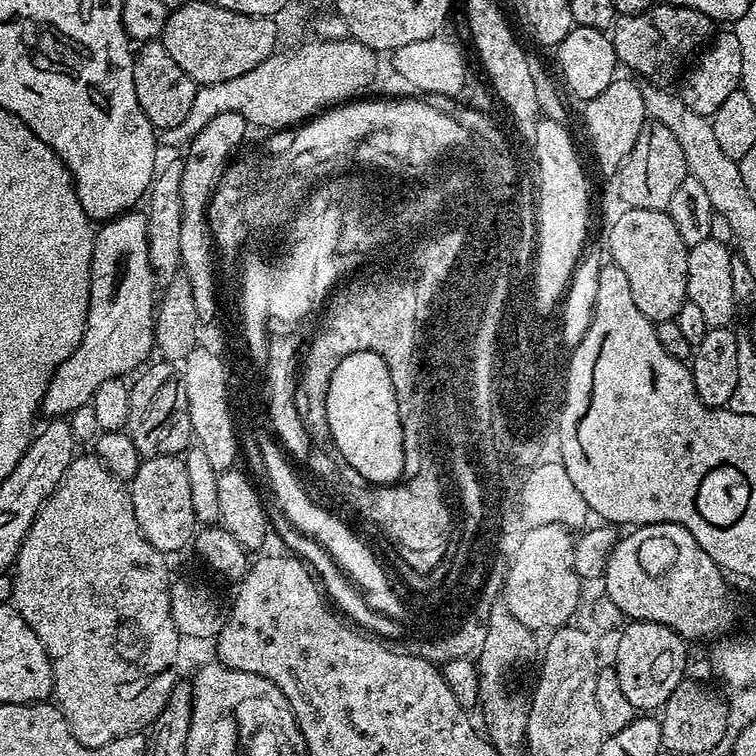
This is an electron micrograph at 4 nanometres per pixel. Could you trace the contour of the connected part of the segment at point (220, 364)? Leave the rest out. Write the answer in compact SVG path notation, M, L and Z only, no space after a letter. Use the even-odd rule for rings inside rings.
M195 346L190 350L189 356L182 363L192 434L199 448L206 450L210 463L218 473L237 467L238 457L242 452L238 436L236 440L237 421L234 419L234 408L230 403L228 374L225 357L219 351L212 351L203 346Z

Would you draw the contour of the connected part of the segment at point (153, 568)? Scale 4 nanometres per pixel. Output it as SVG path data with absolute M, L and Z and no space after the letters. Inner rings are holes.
M76 454L65 472L65 476L58 482L57 488L46 497L44 504L37 510L37 516L29 528L21 550L17 555L12 576L11 603L26 618L30 630L38 634L44 644L46 654L52 663L52 687L54 700L60 712L70 726L70 734L82 742L82 746L97 748L103 744L114 742L114 738L128 736L131 732L144 732L158 718L158 714L166 706L173 686L178 682L178 676L172 673L176 664L176 655L180 652L182 635L175 626L171 614L171 587L168 580L168 564L165 553L160 552L142 534L138 526L138 518L134 518L134 502L132 493L126 487L125 481L119 480L103 462L94 454L82 456Z

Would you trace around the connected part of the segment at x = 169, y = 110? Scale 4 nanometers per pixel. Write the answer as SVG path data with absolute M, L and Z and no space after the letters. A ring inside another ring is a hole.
M160 40L143 41L135 49L132 65L134 94L138 94L138 106L142 114L146 114L146 118L157 130L178 126L178 122L190 114L190 106L194 106L198 87L196 81L190 78L190 74L186 74L186 70L182 70L182 66L178 66L178 62L174 62L174 58L170 58L166 46Z

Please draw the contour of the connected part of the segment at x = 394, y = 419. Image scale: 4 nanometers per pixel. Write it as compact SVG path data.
M351 352L338 362L334 374L330 378L330 390L326 394L326 418L330 418L330 434L334 434L334 444L342 454L342 458L357 471L361 479L369 485L390 485L401 479L403 474L403 442L402 442L402 422L398 418L398 398L394 394L394 382L390 382L390 364L383 360L378 354L373 352Z

